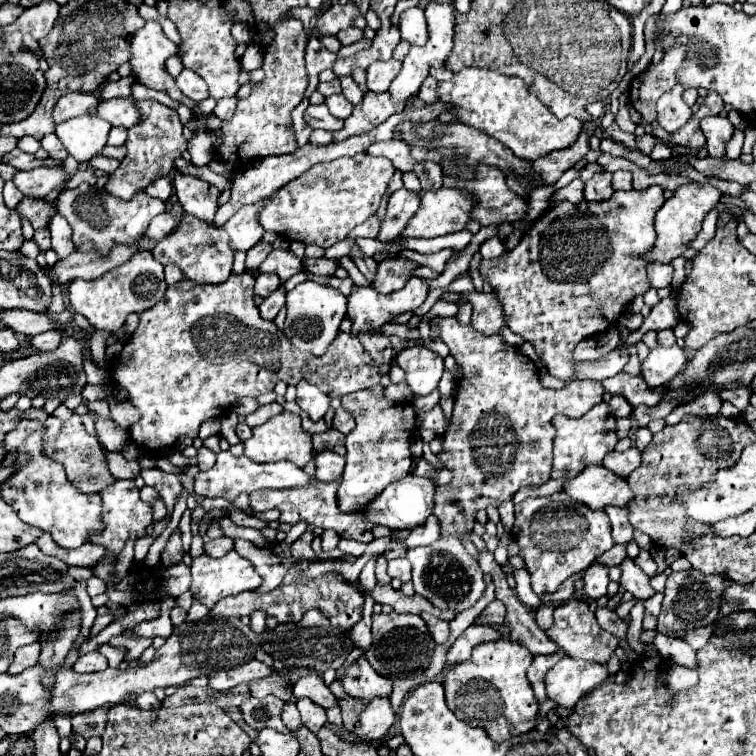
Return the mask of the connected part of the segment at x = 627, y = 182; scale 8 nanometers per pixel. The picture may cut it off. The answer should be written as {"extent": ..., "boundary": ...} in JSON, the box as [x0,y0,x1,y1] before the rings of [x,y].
{"extent":[612,170,632,190],"boundary":[[[626,170],[614,172],[612,186],[614,186],[614,190],[632,190],[632,174]]]}

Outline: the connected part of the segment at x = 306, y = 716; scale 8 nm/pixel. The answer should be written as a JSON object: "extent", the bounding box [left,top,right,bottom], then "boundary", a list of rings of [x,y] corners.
{"extent":[296,698,328,734],"boundary":[[[300,698],[300,700],[296,702],[296,706],[298,706],[298,710],[300,710],[302,724],[304,724],[308,730],[312,730],[314,734],[316,734],[324,724],[328,724],[328,722],[326,722],[326,712],[324,712],[324,708],[316,706],[312,700]]]}

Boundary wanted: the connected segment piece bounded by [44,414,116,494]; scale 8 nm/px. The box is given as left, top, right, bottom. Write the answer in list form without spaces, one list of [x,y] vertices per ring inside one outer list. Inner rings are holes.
[[[72,414],[64,424],[56,424],[56,416],[48,416],[44,426],[46,426],[44,452],[66,468],[66,476],[68,476],[70,484],[76,486],[76,490],[80,490],[84,494],[98,494],[100,490],[104,490],[106,486],[116,482],[116,478],[112,476],[112,472],[108,468],[104,446],[98,442],[96,436],[86,432],[78,414]]]

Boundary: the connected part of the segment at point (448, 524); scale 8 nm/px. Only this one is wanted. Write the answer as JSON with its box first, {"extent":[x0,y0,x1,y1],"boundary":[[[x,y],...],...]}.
{"extent":[430,316,604,536],"boundary":[[[456,316],[430,320],[430,330],[438,332],[438,340],[442,340],[450,348],[450,354],[454,356],[458,366],[458,378],[454,388],[454,414],[448,432],[442,436],[444,450],[438,454],[438,460],[452,472],[452,482],[446,486],[436,486],[434,516],[440,520],[444,536],[466,536],[472,530],[478,510],[484,510],[488,504],[498,506],[500,502],[510,500],[514,492],[522,486],[536,486],[550,480],[552,440],[556,436],[550,420],[556,414],[586,414],[592,406],[602,402],[604,388],[596,380],[572,380],[560,390],[546,390],[538,380],[538,370],[534,362],[526,358],[516,346],[504,342],[500,334],[484,336],[472,324],[460,324]]]}

